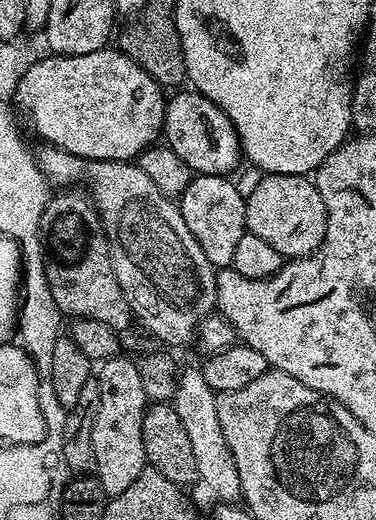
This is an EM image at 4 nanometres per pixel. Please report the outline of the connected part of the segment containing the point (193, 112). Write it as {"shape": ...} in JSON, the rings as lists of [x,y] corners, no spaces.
{"shape":[[[179,89],[174,92],[175,96],[167,99],[167,108],[163,114],[163,130],[162,138],[165,140],[166,146],[173,149],[173,153],[177,153],[177,157],[181,157],[181,161],[185,161],[185,165],[189,165],[192,173],[201,175],[222,175],[230,176],[231,170],[238,163],[241,163],[241,152],[239,149],[239,135],[233,129],[233,125],[229,121],[229,117],[225,117],[225,113],[217,105],[213,105],[213,101],[209,101],[209,97],[205,97],[201,92],[194,89]]]}

